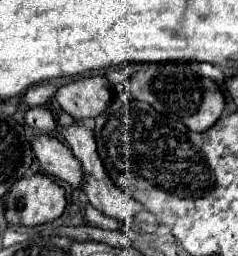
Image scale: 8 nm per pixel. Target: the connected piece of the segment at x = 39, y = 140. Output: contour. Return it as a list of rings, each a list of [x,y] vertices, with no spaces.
[[[50,134],[34,136],[32,150],[34,150],[40,166],[50,176],[68,182],[72,188],[82,186],[80,162],[72,156],[72,152],[56,136],[50,136]]]

